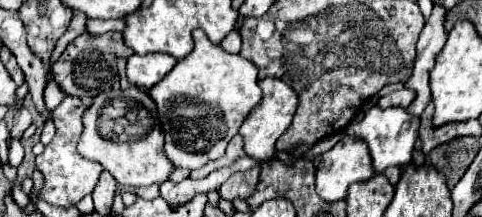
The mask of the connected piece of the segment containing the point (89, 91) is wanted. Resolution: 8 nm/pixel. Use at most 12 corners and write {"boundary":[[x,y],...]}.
{"boundary":[[84,32],[52,74],[64,94],[94,98],[132,50],[120,32]]}

